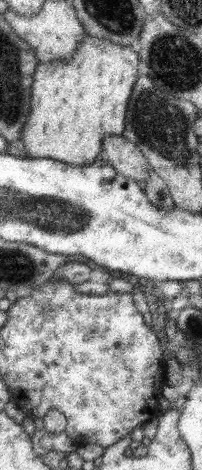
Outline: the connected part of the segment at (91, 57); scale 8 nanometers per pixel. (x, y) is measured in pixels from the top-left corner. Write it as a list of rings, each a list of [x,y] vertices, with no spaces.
[[[86,34],[84,35],[84,39],[80,41],[80,44],[76,45],[76,50],[74,50],[74,53],[68,59],[62,59],[62,61],[60,59],[54,59],[54,61],[36,65],[31,85],[31,110],[28,110],[28,119],[27,122],[24,122],[24,130],[20,138],[24,144],[23,149],[24,153],[26,153],[26,158],[50,158],[70,166],[84,166],[102,158],[103,136],[108,134],[120,136],[126,128],[128,98],[130,98],[132,86],[136,82],[136,72],[138,72],[136,66],[138,66],[138,61],[139,53],[132,50],[129,46],[118,45],[118,43],[112,43],[108,39],[92,37]]]

